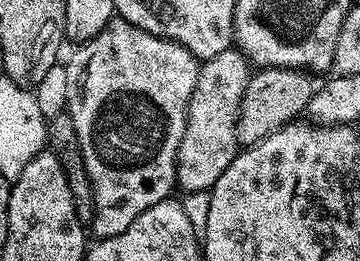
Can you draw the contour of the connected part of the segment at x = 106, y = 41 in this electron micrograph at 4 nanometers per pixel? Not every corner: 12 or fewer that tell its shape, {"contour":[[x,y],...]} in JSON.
{"contour":[[115,16],[65,62],[117,236],[176,189],[200,59]]}

